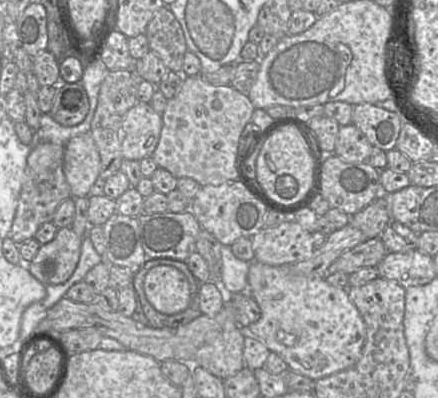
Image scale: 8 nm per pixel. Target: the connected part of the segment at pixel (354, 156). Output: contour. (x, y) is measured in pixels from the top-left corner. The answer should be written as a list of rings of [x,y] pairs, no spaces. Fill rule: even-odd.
[[[354,124],[340,127],[334,154],[347,162],[358,163],[368,161],[372,150],[373,145]]]

